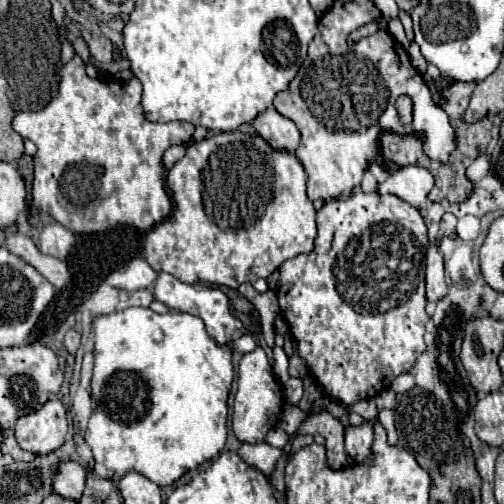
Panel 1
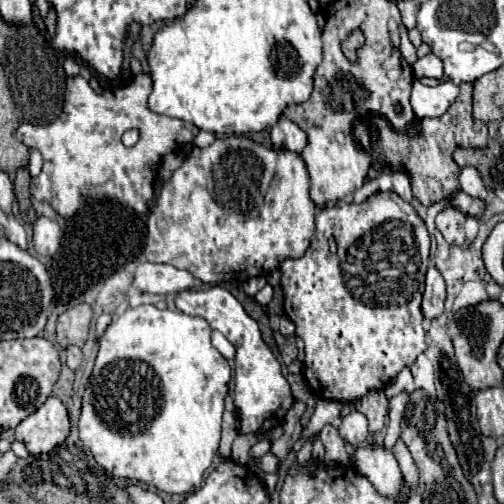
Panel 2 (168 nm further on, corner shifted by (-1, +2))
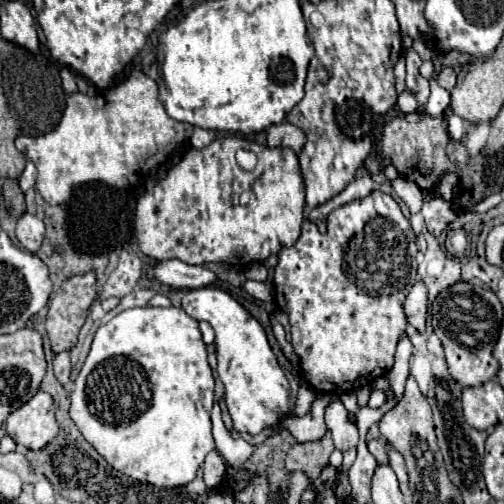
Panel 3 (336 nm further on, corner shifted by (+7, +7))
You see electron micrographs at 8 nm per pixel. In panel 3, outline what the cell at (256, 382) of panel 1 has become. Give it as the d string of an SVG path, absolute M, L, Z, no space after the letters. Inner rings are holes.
M218 287L186 291L182 309L198 321L208 321L216 333L218 375L226 387L226 405L234 429L256 435L264 427L272 427L284 419L290 411L290 385L268 345L262 325L236 299Z

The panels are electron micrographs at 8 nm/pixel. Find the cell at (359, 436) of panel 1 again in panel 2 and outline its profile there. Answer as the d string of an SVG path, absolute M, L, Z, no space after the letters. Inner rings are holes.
M370 444L366 448L356 448L352 462L360 470L360 474L364 474L372 482L378 494L400 500L404 478L394 454L388 454L378 444Z

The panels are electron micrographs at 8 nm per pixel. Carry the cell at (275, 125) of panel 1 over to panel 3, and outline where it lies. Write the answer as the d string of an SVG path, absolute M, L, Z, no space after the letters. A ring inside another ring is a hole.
M282 121L268 129L268 145L270 147L290 147L294 153L300 153L304 143L306 143L306 135L288 121Z

